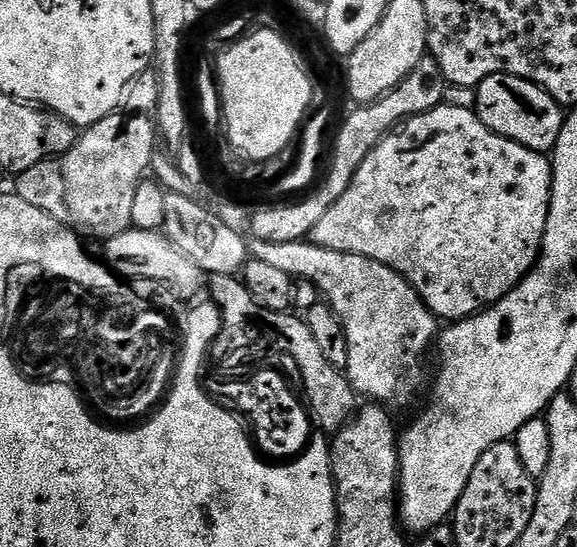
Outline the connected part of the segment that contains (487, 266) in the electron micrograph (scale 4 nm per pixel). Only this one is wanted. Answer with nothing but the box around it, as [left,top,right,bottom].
[311,104,553,323]

